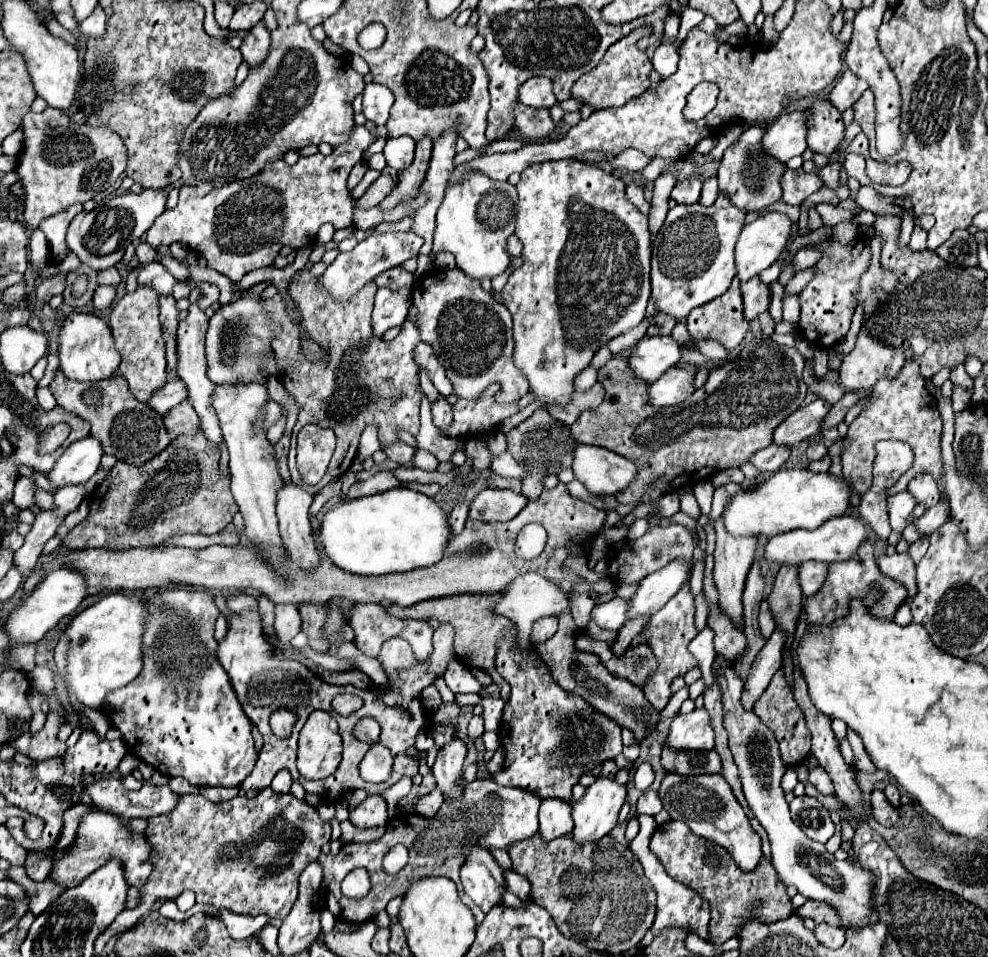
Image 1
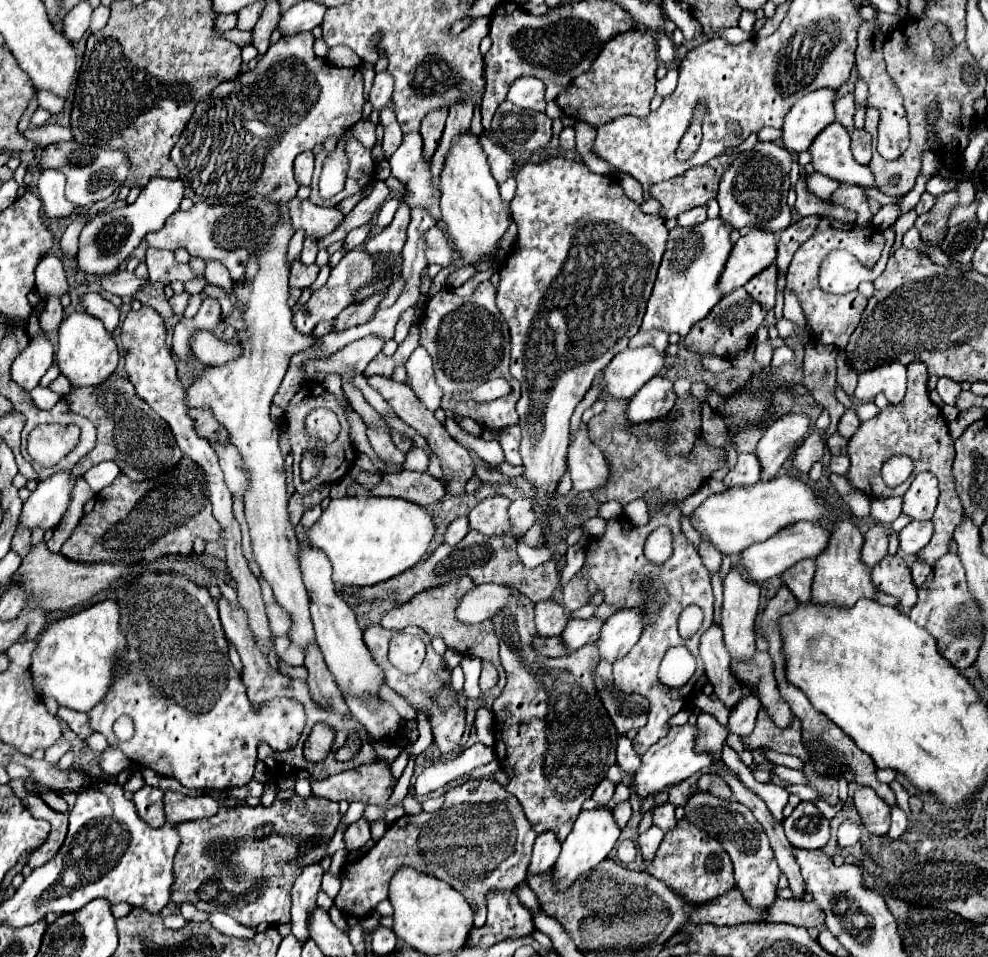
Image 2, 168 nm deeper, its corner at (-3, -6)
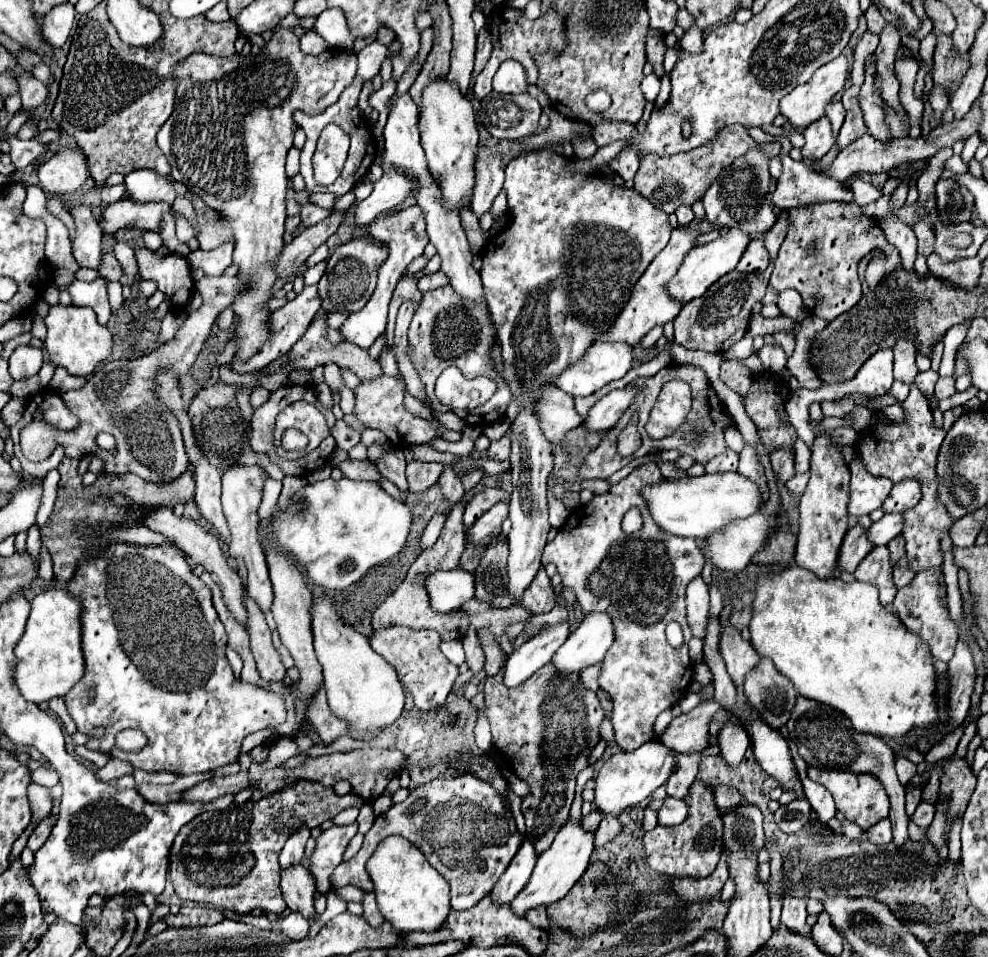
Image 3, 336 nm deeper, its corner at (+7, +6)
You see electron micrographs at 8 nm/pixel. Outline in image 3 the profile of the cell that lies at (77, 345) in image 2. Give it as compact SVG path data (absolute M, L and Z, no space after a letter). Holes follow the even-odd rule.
M56 304L50 308L48 316L44 318L44 324L48 328L44 346L48 350L52 364L66 368L72 376L90 376L96 364L104 362L110 356L112 334L106 326L98 324L96 314L90 308L80 308L72 304L70 306Z

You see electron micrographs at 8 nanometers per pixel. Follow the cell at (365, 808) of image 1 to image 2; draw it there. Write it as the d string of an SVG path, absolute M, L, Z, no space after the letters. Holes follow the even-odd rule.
M360 818L358 822L350 824L350 826L346 828L344 840L346 840L346 850L348 850L348 852L362 848L362 846L370 840L370 822L364 820L364 818Z

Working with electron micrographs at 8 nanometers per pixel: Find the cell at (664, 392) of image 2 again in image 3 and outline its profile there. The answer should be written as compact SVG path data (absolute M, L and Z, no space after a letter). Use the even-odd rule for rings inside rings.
M626 386L622 390L614 390L606 394L588 410L588 416L584 418L582 424L588 428L588 432L610 430L620 420L624 410L632 404L634 396L638 396L638 388L634 386Z

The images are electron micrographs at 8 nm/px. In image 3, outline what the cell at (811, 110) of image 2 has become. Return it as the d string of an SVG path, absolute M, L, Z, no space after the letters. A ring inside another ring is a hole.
M842 54L818 68L806 84L800 84L786 94L780 104L780 114L786 116L794 128L806 128L824 116L826 104L844 88L848 74L848 58Z

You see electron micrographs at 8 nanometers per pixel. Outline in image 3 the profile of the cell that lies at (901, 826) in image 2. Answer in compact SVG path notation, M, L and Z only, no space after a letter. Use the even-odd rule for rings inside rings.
M880 820L878 824L874 824L874 828L870 828L866 832L866 838L872 842L872 844L880 844L880 846L886 846L892 842L892 830L890 830L890 820Z

